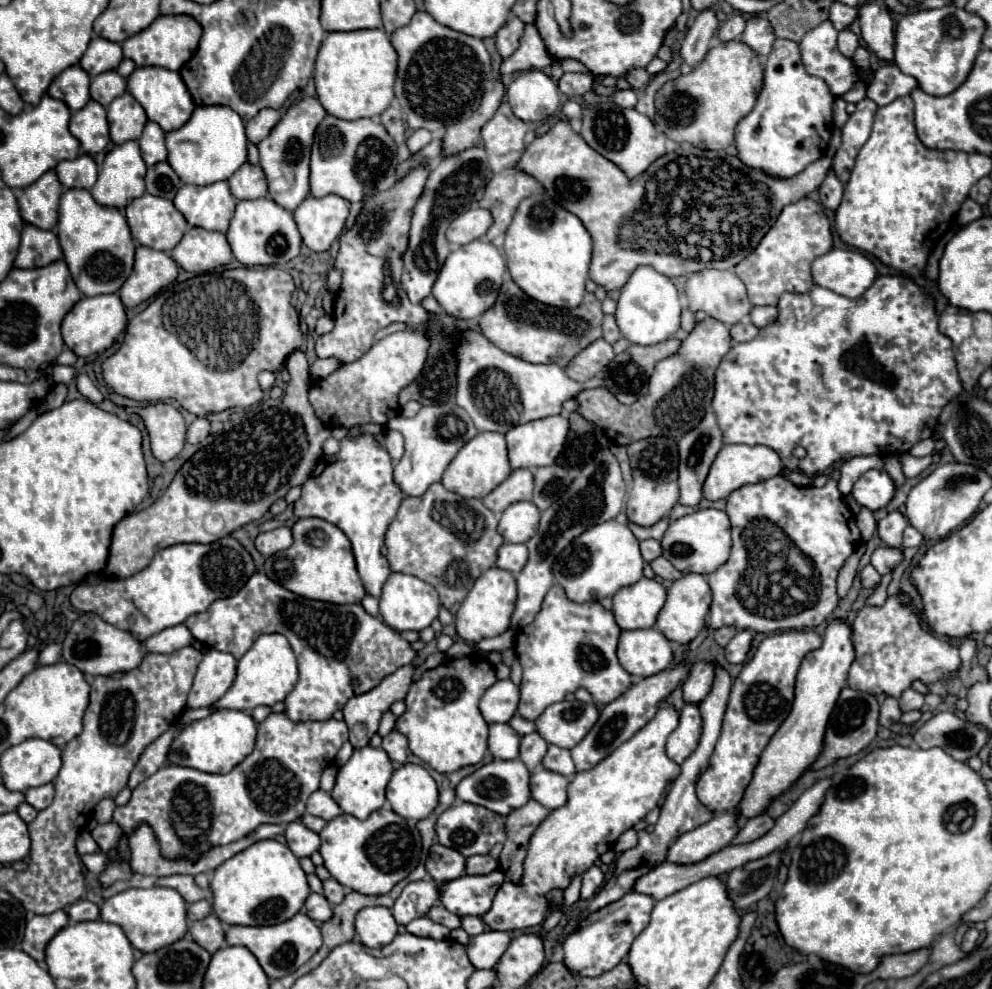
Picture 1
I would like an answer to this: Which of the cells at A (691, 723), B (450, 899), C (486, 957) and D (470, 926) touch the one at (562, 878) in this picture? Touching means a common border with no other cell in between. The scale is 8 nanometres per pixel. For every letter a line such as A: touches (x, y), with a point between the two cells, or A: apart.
A: touches (666, 741)
B: touches (494, 898)
C: touches (503, 930)
D: touches (486, 923)

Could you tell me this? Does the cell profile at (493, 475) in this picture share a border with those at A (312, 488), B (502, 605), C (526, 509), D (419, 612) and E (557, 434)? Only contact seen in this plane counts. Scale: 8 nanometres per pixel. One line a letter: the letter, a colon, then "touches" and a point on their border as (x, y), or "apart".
A: apart
B: apart
C: apart
D: apart
E: touches (507, 452)

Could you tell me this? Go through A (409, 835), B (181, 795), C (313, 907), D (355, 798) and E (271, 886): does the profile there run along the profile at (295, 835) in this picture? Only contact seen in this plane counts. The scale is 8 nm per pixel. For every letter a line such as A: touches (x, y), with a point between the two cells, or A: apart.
A: touches (320, 841)
B: touches (292, 821)
C: apart
D: apart
E: touches (292, 851)

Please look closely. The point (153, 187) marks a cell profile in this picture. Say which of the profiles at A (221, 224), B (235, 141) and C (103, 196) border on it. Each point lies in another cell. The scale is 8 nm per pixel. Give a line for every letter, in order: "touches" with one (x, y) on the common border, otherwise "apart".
A: touches (177, 192)
B: touches (174, 170)
C: touches (144, 179)

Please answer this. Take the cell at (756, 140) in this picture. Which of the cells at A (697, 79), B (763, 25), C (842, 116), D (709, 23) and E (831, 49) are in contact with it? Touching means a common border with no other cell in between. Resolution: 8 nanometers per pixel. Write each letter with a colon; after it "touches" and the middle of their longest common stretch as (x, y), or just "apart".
A: touches (753, 106)
B: touches (771, 49)
C: touches (832, 115)
D: apart
E: touches (812, 75)

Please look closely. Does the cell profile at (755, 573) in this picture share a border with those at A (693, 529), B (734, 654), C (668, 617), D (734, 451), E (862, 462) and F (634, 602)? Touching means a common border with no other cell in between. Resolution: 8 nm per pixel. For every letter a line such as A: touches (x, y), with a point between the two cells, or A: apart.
A: touches (731, 544)
B: touches (748, 629)
C: touches (710, 599)
D: touches (752, 483)
E: touches (839, 480)
F: apart

